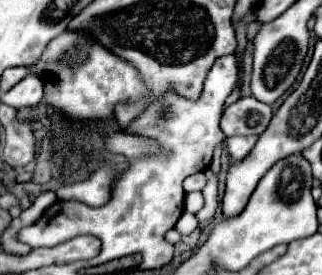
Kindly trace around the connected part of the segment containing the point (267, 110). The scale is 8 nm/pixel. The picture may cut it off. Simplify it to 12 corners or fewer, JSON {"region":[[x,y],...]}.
{"region":[[254,96],[238,98],[220,118],[226,136],[262,134],[272,108]]}

